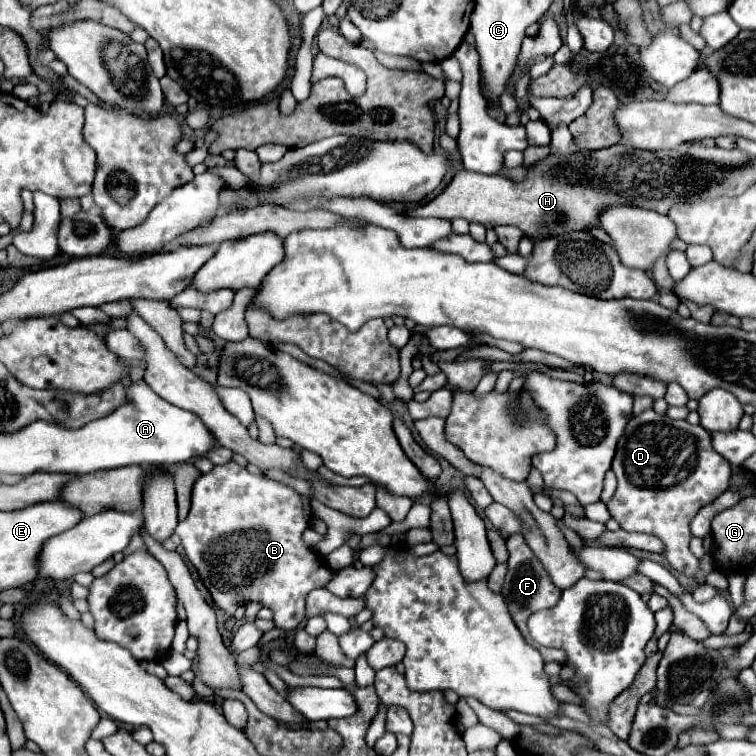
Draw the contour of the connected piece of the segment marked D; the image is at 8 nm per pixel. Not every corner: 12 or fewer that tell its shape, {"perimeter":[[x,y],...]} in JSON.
{"perimeter":[[629,419],[607,503],[695,577],[689,523],[729,489],[701,425]]}

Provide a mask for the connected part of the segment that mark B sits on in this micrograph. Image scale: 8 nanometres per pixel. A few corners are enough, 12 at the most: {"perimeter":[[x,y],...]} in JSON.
{"perimeter":[[237,463],[197,479],[177,525],[227,615],[297,629],[333,575],[295,489]]}

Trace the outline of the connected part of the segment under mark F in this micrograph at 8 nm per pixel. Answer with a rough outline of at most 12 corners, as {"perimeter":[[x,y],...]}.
{"perimeter":[[521,535],[507,539],[503,597],[525,641],[527,619],[561,591]]}

